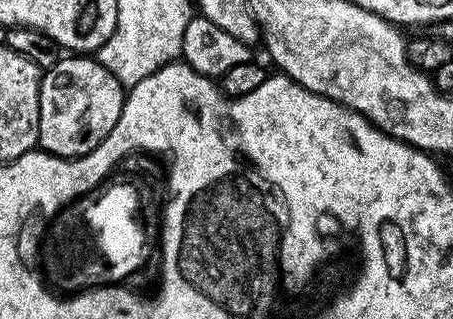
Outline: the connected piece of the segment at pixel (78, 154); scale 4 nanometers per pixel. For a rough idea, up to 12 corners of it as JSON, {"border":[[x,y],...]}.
{"border":[[62,56],[40,84],[38,146],[83,158],[127,91],[94,56]]}

